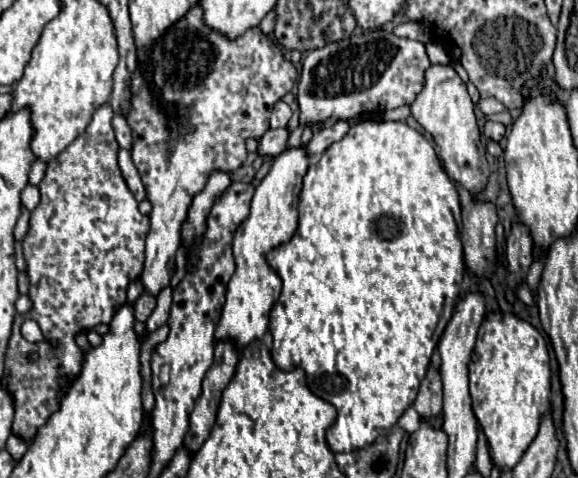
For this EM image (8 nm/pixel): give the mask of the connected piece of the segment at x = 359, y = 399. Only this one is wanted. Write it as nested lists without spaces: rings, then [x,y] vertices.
[[[365,120],[365,122],[359,122],[355,126],[351,126],[351,130],[335,144],[331,144],[323,156],[313,164],[311,172],[303,178],[303,190],[301,190],[301,202],[299,202],[299,228],[295,232],[295,236],[287,242],[287,244],[281,244],[277,248],[273,248],[269,254],[267,254],[267,262],[269,266],[279,274],[279,278],[283,280],[283,290],[281,290],[281,296],[279,300],[273,304],[271,308],[271,322],[269,322],[269,330],[273,334],[273,348],[271,348],[271,356],[273,356],[273,362],[279,370],[295,370],[295,368],[303,368],[305,374],[307,374],[307,386],[313,394],[317,394],[319,398],[331,402],[335,408],[337,408],[337,417],[334,424],[328,429],[326,433],[326,441],[329,444],[329,448],[333,453],[351,452],[353,450],[359,450],[367,444],[373,444],[377,440],[377,436],[383,432],[383,430],[391,430],[395,426],[395,422],[399,420],[399,416],[415,402],[415,396],[417,396],[417,390],[419,390],[419,384],[427,372],[427,364],[431,362],[431,354],[435,350],[435,344],[433,344],[433,332],[435,332],[435,326],[439,322],[439,316],[441,316],[441,308],[443,308],[445,302],[445,296],[456,296],[456,301],[460,296],[460,284],[463,280],[463,273],[465,270],[463,246],[461,246],[461,238],[459,238],[459,230],[457,230],[457,222],[453,218],[453,204],[459,204],[459,194],[457,194],[457,188],[455,184],[451,182],[451,178],[447,176],[447,172],[443,170],[437,154],[435,154],[435,148],[433,148],[433,142],[429,142],[423,134],[419,134],[415,128],[411,128],[409,124],[405,122],[385,122],[385,120]]]

